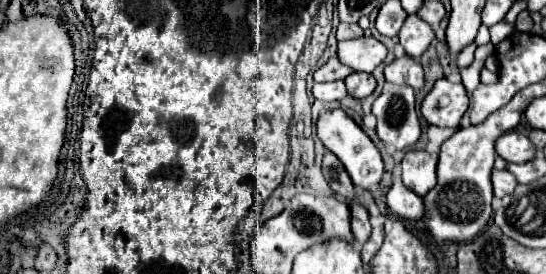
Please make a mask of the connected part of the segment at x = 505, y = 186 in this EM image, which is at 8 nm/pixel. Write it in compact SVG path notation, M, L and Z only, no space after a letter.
M493 169L491 183L493 183L493 193L495 193L495 197L499 197L499 199L505 197L505 195L509 195L509 193L517 187L515 177L513 177L509 171L499 171L499 169Z

